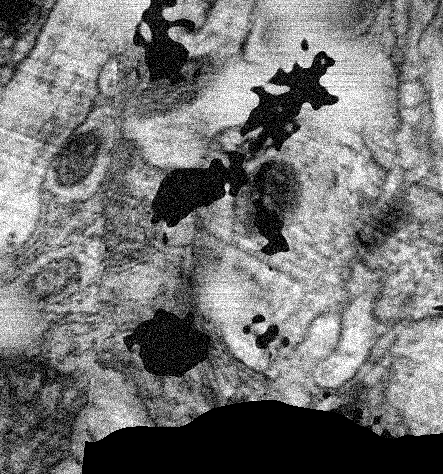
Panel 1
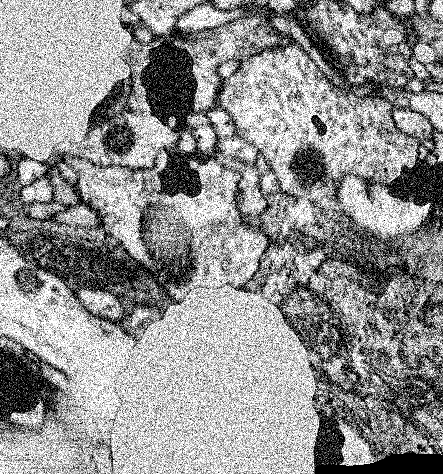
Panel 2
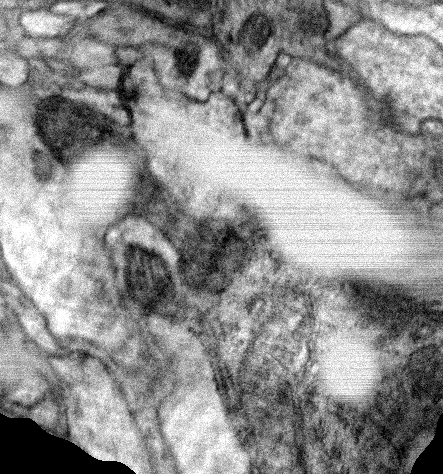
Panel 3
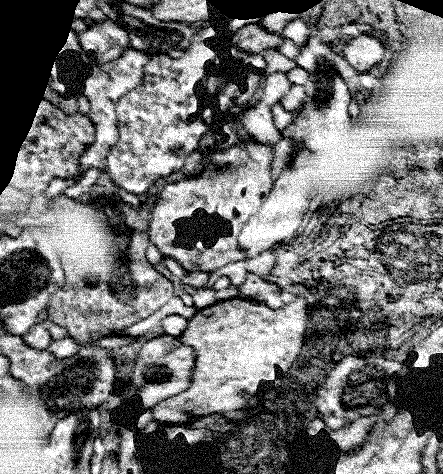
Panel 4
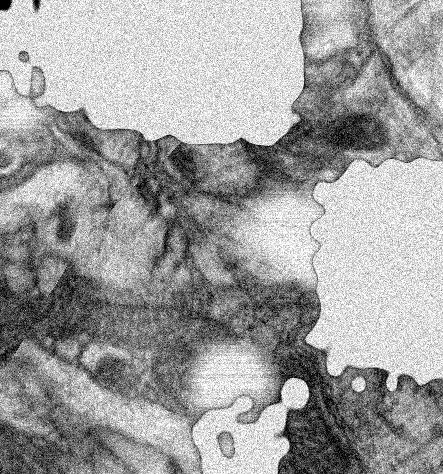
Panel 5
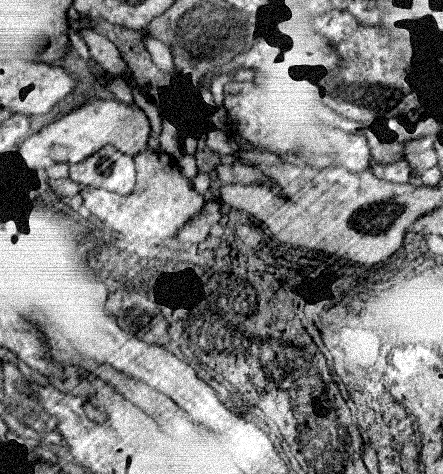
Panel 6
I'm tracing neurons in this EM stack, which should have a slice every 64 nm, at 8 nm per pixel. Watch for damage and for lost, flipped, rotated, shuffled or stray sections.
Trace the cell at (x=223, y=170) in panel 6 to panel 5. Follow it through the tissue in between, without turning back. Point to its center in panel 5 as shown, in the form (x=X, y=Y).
(x=206, y=209)

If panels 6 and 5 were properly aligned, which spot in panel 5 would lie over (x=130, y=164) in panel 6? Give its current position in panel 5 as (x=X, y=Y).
(x=86, y=225)

